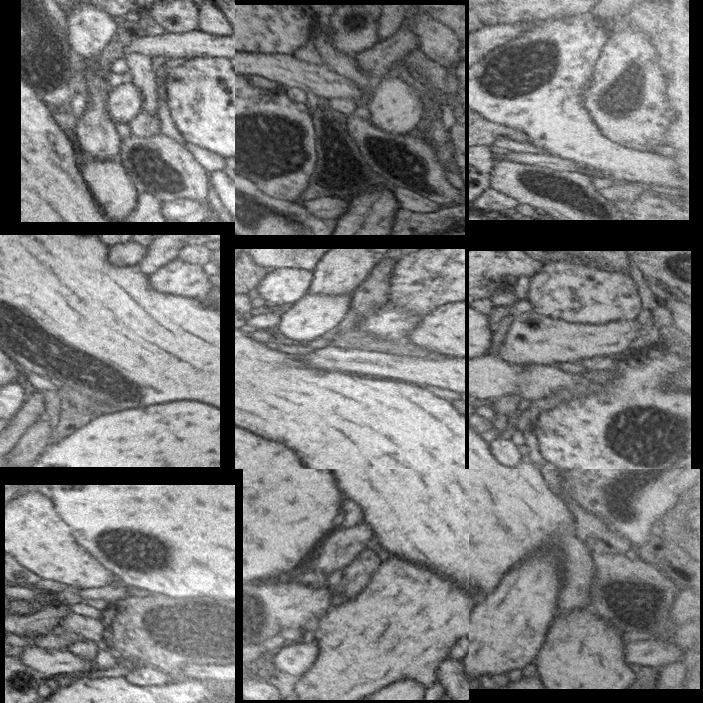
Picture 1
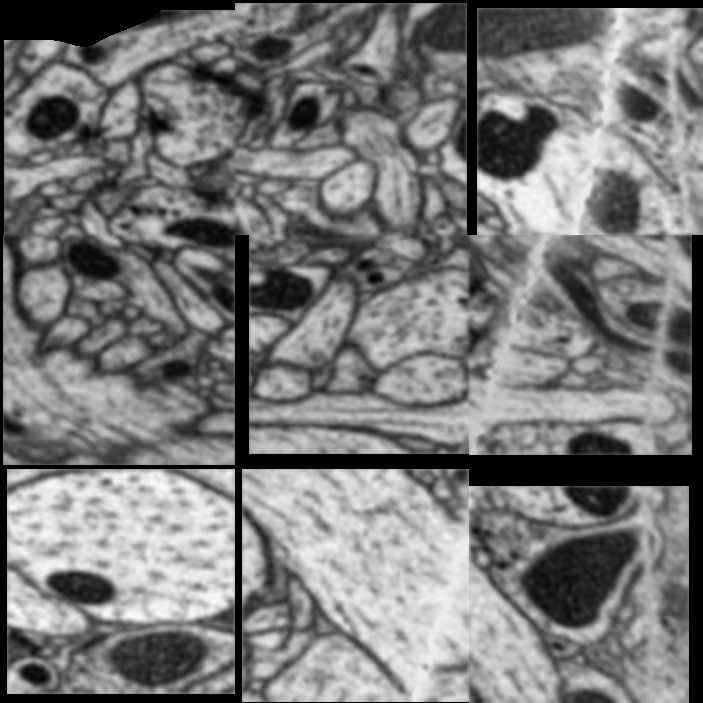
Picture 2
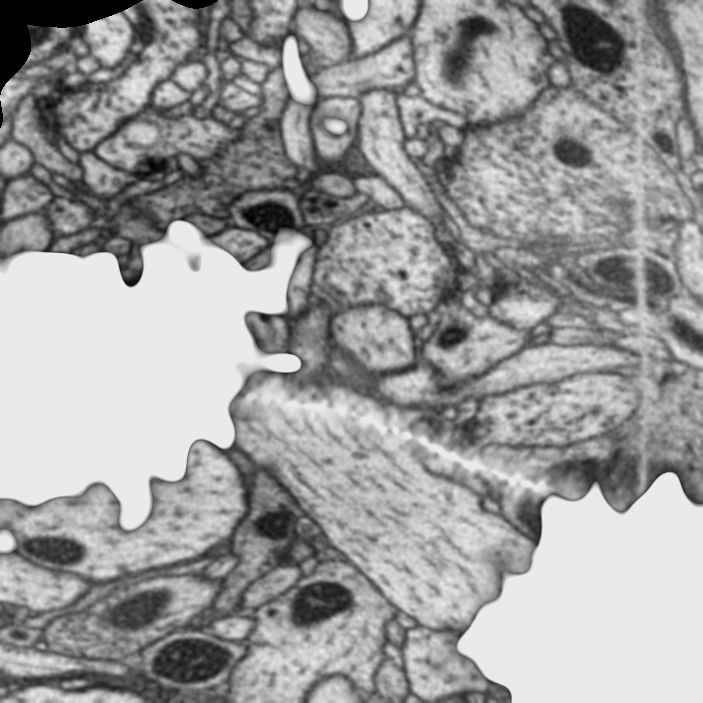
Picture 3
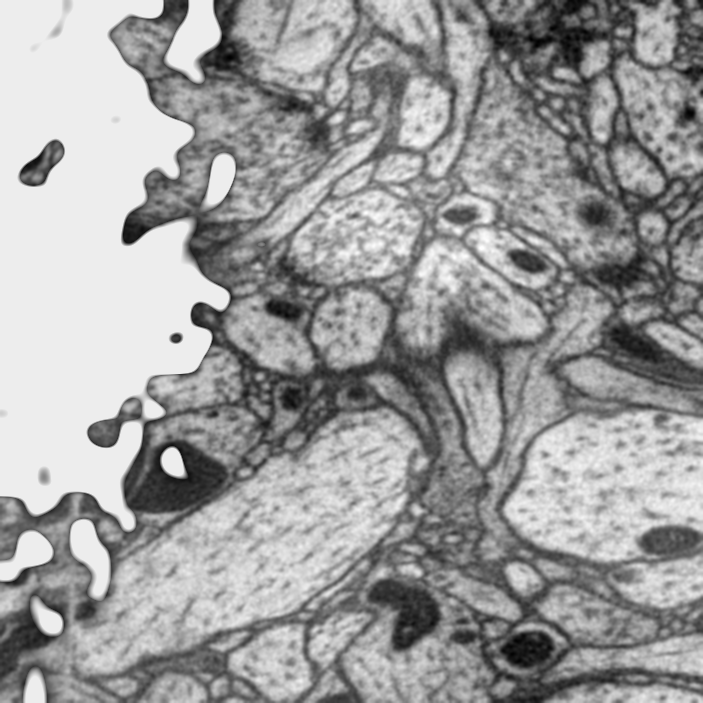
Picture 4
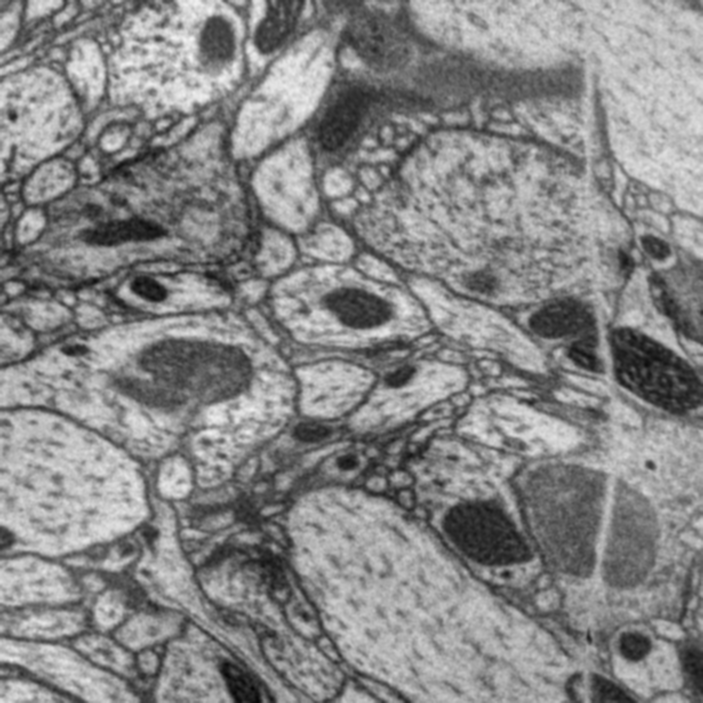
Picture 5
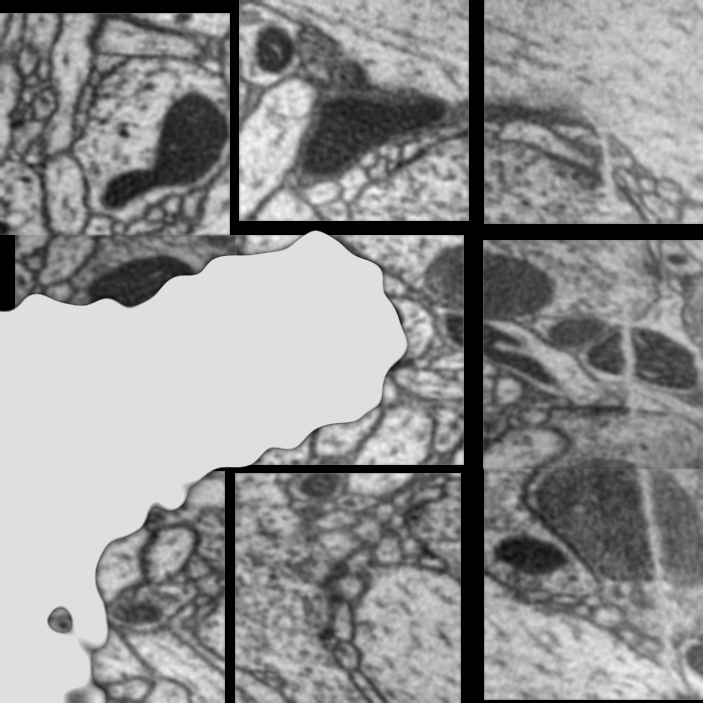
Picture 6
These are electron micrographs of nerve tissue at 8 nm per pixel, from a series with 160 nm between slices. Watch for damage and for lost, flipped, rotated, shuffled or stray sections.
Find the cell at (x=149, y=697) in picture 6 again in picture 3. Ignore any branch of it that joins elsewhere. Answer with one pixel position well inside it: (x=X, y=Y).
(x=277, y=582)

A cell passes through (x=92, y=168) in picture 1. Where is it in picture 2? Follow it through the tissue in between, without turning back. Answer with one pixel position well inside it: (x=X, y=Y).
(x=42, y=294)

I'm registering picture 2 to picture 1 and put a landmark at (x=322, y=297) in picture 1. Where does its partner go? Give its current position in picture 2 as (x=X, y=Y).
(x=304, y=338)

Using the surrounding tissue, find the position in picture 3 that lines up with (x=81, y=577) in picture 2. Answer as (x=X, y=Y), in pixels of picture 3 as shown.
(x=63, y=537)

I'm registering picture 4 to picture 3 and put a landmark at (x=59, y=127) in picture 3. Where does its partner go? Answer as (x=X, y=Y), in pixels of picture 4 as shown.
(x=701, y=133)

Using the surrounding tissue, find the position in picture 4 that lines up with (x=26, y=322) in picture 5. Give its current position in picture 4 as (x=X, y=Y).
(x=649, y=339)

